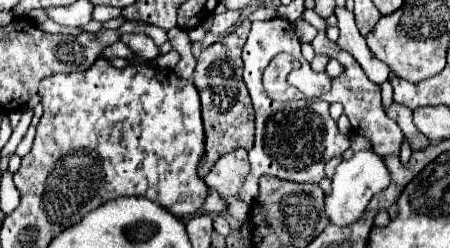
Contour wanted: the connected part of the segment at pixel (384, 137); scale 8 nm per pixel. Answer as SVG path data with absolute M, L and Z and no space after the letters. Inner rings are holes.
M325 31L317 33L317 37L311 41L311 47L315 49L315 53L325 53L325 55L329 55L329 57L335 57L343 67L343 73L339 75L337 79L333 79L331 89L329 89L321 99L327 101L327 103L339 101L339 103L343 105L345 115L349 117L353 129L355 129L357 133L361 133L363 137L367 137L367 141L371 143L371 147L373 147L373 151L375 151L377 155L381 155L381 157L399 155L401 143L403 143L403 133L401 133L399 125L397 125L393 119L389 119L389 117L385 115L385 111L381 109L381 87L379 87L377 83L369 81L367 75L365 75L365 71L361 69L361 65L357 65L357 61L353 61L353 57L351 57L349 53L345 53L345 51L339 49L335 43L331 43L331 41L325 37Z

